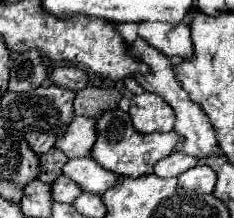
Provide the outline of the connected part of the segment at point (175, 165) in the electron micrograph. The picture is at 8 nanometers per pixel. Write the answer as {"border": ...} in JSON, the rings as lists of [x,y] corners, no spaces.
{"border":[[[175,152],[167,158],[163,158],[163,162],[159,160],[159,164],[155,164],[155,174],[165,178],[165,176],[179,176],[189,168],[197,166],[197,158],[183,154],[183,152]]]}

